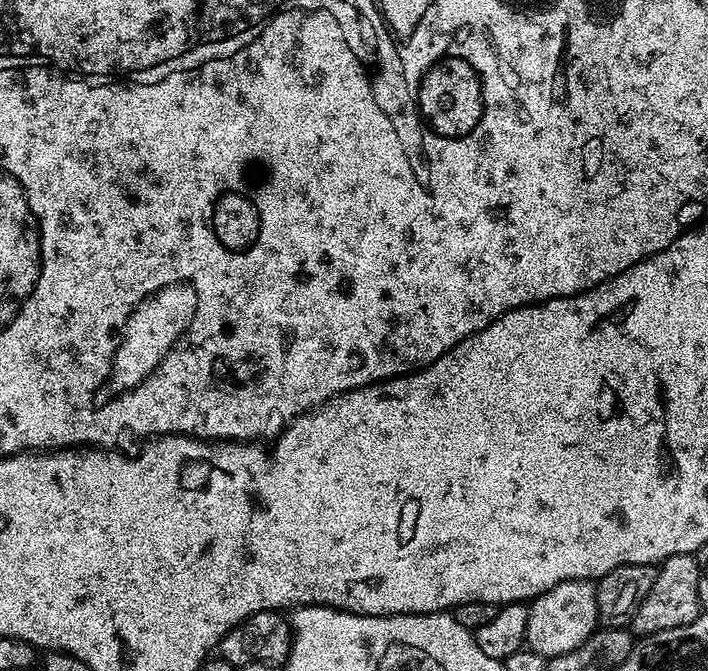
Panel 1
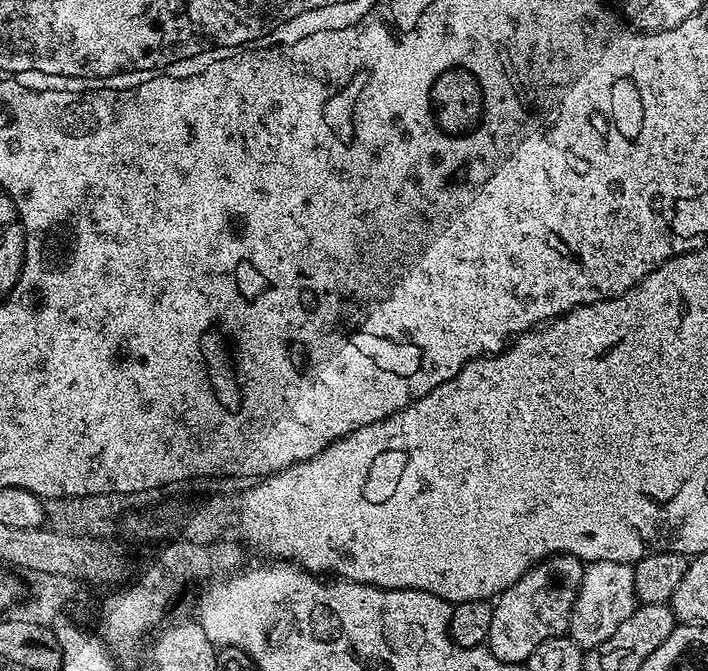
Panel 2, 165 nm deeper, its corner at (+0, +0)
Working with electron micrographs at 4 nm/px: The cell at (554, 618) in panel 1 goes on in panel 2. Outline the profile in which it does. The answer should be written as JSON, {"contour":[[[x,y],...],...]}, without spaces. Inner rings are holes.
{"contour":[[[591,561],[584,569],[584,577],[572,607],[572,618],[568,621],[567,635],[583,650],[606,642],[638,606],[634,590],[634,567],[622,562]]]}

